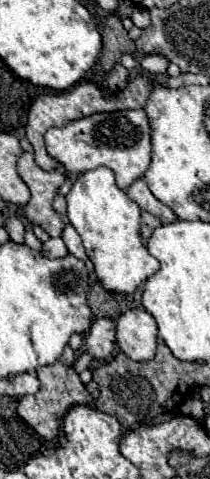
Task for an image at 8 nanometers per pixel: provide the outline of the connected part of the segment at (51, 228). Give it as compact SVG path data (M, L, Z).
M24 151L18 157L18 175L30 189L30 201L22 207L28 223L40 225L50 237L60 237L64 223L52 209L52 199L56 197L58 187L66 181L66 175L62 171L38 169L30 151Z

